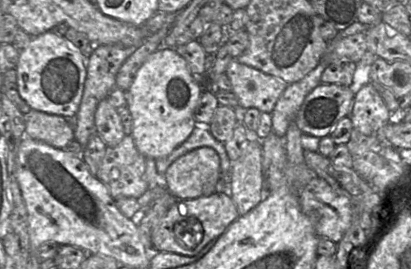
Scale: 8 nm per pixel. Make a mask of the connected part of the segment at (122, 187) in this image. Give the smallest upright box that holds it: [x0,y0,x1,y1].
[96,135,148,200]

